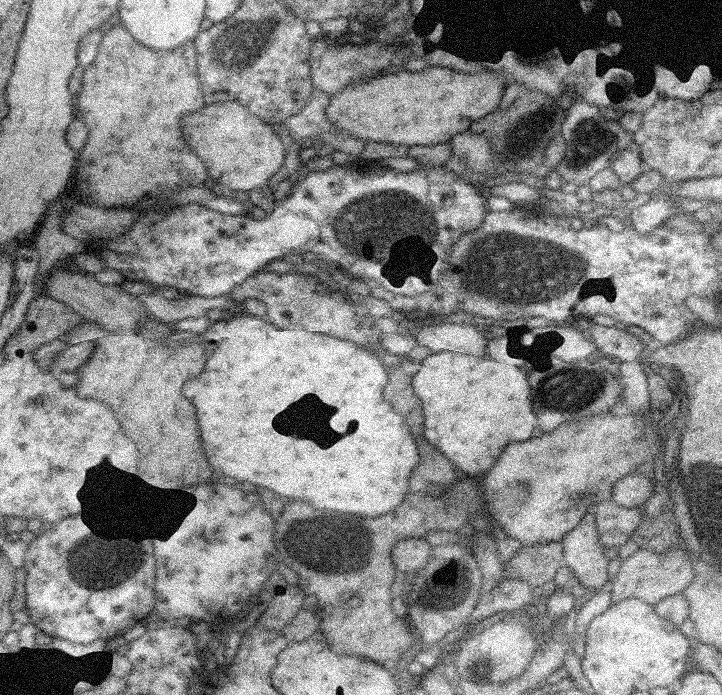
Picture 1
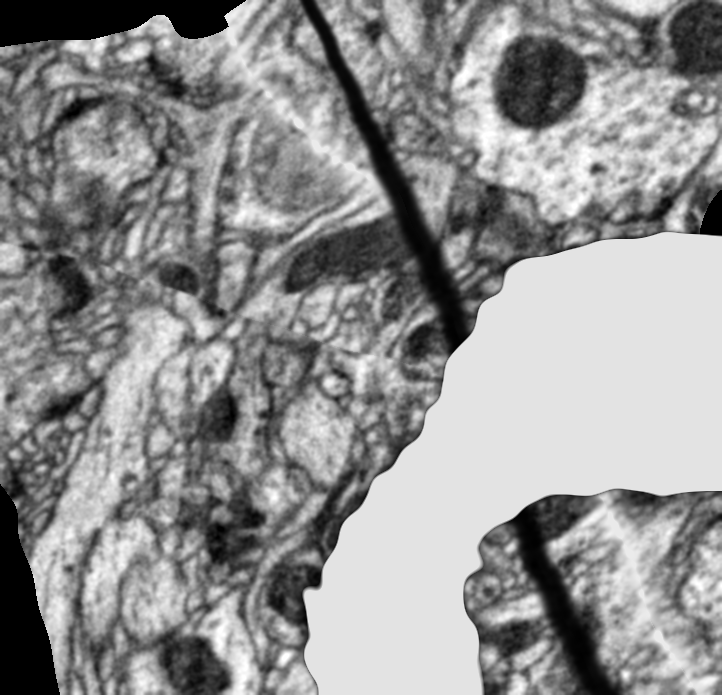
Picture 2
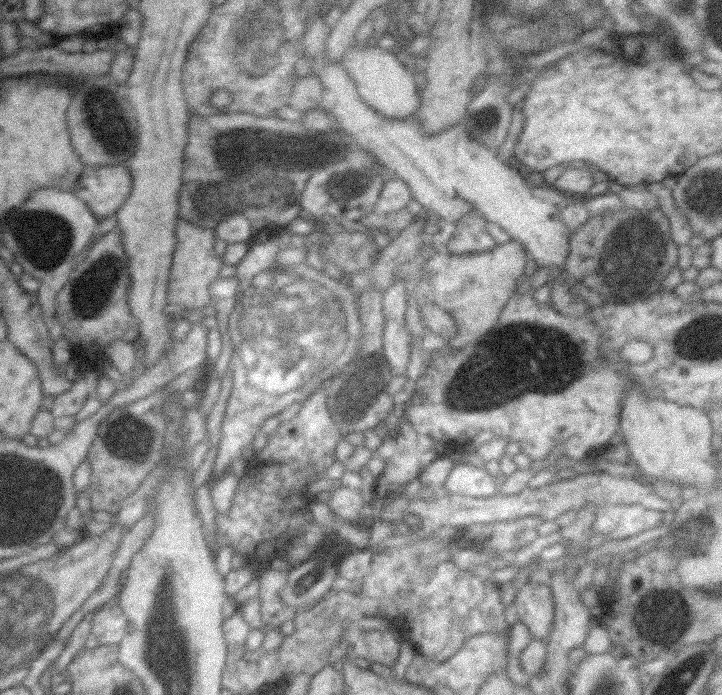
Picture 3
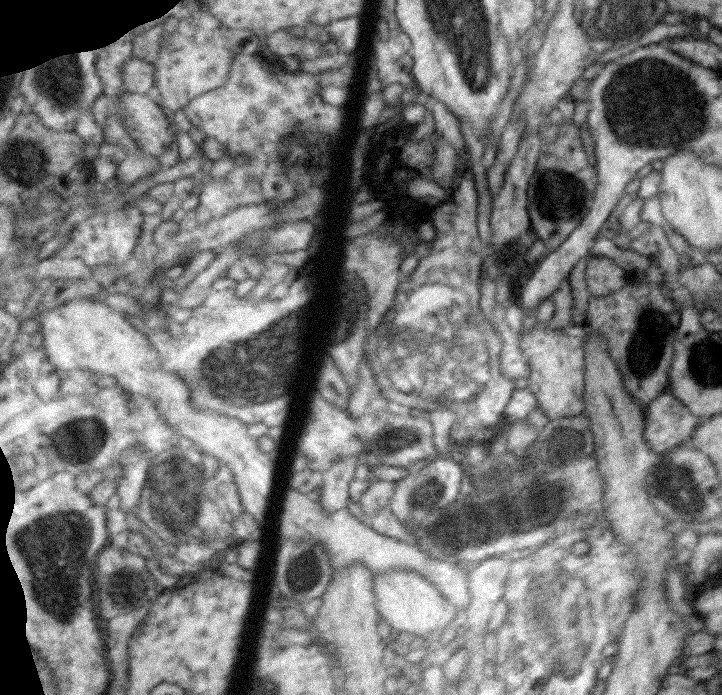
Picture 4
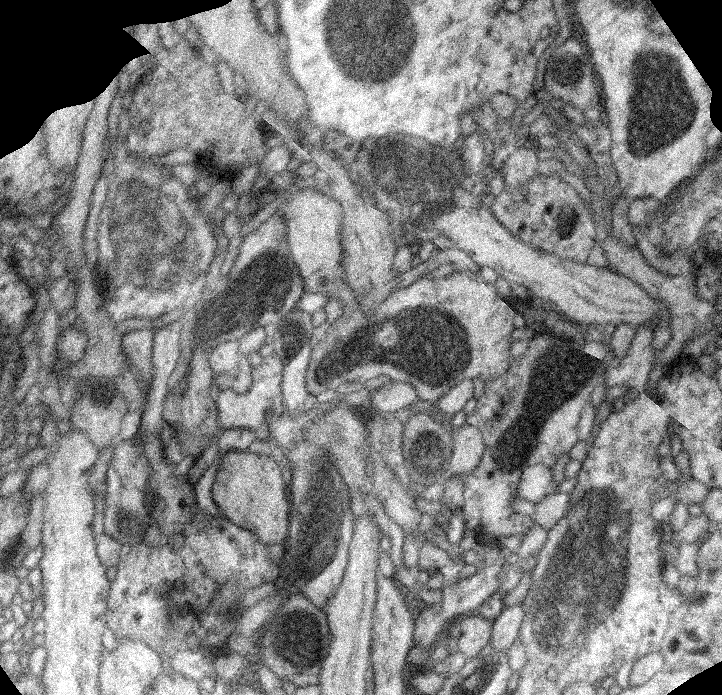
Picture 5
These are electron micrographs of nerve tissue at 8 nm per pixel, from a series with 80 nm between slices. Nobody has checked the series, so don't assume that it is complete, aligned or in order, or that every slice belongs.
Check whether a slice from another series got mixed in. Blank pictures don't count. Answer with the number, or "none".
1

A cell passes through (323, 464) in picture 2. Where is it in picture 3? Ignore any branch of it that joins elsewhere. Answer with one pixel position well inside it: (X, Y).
(195, 266)

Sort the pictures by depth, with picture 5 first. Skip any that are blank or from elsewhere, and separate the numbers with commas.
5, 2, 4, 3

